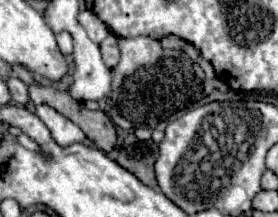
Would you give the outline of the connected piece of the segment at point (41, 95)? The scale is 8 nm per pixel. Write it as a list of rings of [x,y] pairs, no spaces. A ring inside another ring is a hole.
[[[32,84],[28,86],[30,100],[34,104],[48,104],[54,110],[58,110],[62,116],[70,118],[76,126],[82,128],[82,132],[104,152],[110,152],[116,144],[116,128],[112,120],[102,110],[86,110],[80,102],[70,98],[68,92],[56,90],[54,86],[42,86]]]

